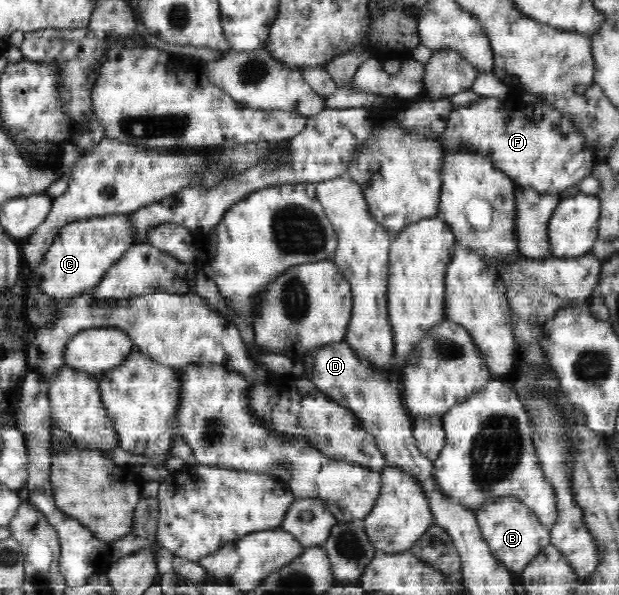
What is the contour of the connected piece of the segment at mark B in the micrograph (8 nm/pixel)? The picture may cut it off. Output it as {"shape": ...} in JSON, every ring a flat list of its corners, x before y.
{"shape":[[505,494,483,502,476,509,476,518,483,539,491,548,495,559,505,565,519,579,524,566,536,557,544,546,551,545,550,529,544,526,532,509,529,509,519,497]]}

